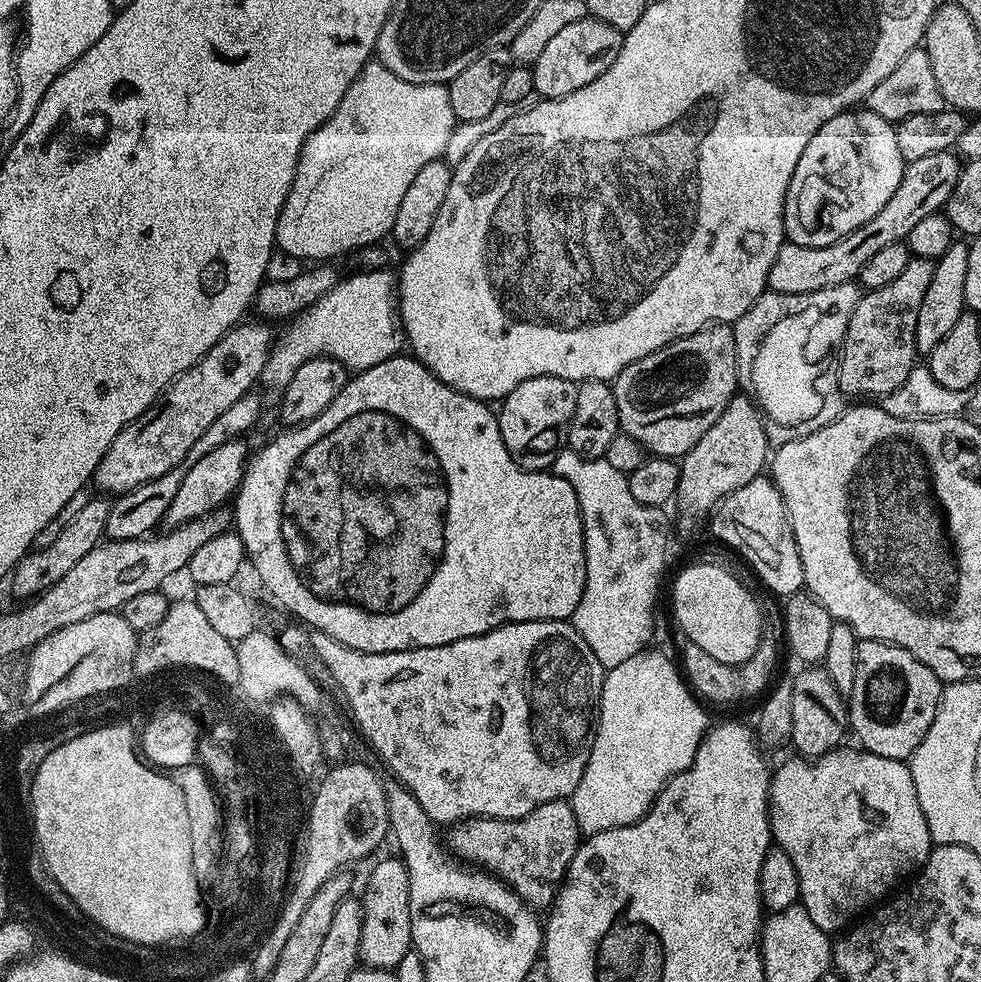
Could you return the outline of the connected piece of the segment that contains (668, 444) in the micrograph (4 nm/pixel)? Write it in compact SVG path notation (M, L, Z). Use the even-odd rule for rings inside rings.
M716 322L707 328L701 328L699 332L690 334L689 336L681 336L680 339L672 341L664 348L652 352L649 356L644 356L640 360L634 361L632 364L626 365L616 376L614 381L614 391L616 401L618 402L618 418L620 419L620 430L625 432L630 438L634 438L640 444L641 448L647 450L656 458L683 458L688 451L695 446L698 438L702 438L702 434L706 434L706 430L710 430L710 426L714 426L714 422L718 422L718 418L726 410L726 406L732 401L733 396L737 395L736 388L736 340L738 336L735 331L732 332L727 323Z

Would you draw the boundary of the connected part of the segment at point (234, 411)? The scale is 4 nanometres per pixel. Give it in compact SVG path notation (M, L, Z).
M256 390L246 393L242 398L238 398L238 402L234 402L234 406L230 406L230 410L226 410L226 414L214 418L214 422L210 422L209 428L198 437L198 442L194 442L194 446L190 446L190 450L186 450L186 458L182 458L182 462L177 468L162 474L162 478L154 478L150 482L138 486L133 492L126 492L122 496L115 497L108 509L104 527L107 539L138 540L147 537L151 533L148 531L155 524L159 525L164 519L166 510L170 510L170 502L174 502L174 494L178 494L178 486L182 486L182 478L186 478L186 470L190 470L190 466L194 466L194 462L198 462L198 458L202 458L202 454L210 454L210 450L222 446L227 440L243 437L245 435L243 432L250 431L259 422L260 411L263 410L264 404L260 401L258 393L259 391Z

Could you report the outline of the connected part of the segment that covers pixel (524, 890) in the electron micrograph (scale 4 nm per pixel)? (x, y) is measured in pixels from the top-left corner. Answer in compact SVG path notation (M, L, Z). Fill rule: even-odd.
M567 799L551 800L538 806L530 814L517 820L490 820L477 818L471 822L461 823L453 827L446 836L446 844L453 856L504 881L529 908L533 910L547 909L556 899L564 875L568 873L574 854L580 849L582 833L571 803Z

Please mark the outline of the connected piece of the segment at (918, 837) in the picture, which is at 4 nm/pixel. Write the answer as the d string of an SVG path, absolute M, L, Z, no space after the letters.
M840 746L819 759L795 758L796 760L788 760L777 772L775 769L774 775L770 780L770 823L772 826L772 839L787 854L790 862L794 862L794 870L798 870L798 886L800 887L799 903L806 910L806 914L810 914L810 922L814 922L814 926L818 926L823 932L829 934L836 934L841 930L847 929L857 917L867 913L877 902L883 901L897 887L895 884L903 876L905 878L911 877L913 873L923 868L934 847L932 835L926 826L926 818L922 814L922 806L918 802L918 794L914 786L911 767L903 760L882 758L878 754L867 750L859 751L855 752L852 748Z

